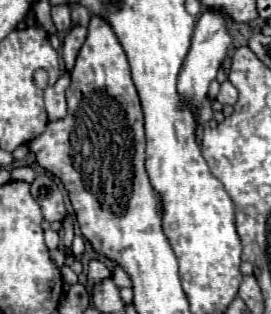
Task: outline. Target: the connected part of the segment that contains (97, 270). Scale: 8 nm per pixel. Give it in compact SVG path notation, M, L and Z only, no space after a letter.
M90 260L90 266L88 266L88 286L94 286L100 280L106 280L106 278L110 278L108 266L102 260Z

